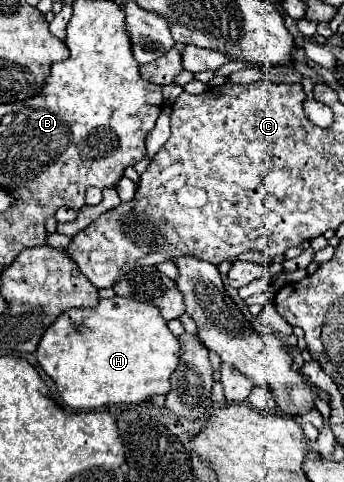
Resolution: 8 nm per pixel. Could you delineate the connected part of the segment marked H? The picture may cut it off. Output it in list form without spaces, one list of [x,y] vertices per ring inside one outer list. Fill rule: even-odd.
[[[115,296],[111,300],[101,300],[95,308],[71,308],[67,312],[63,312],[45,332],[45,336],[41,338],[39,342],[39,348],[37,348],[37,360],[41,364],[41,368],[45,370],[45,374],[55,382],[57,386],[57,392],[59,396],[63,398],[63,402],[75,410],[93,410],[97,406],[103,406],[103,404],[139,404],[143,400],[147,400],[147,396],[167,396],[169,390],[171,390],[171,376],[173,372],[177,370],[179,366],[179,360],[181,358],[181,342],[171,334],[171,330],[167,328],[167,320],[161,318],[157,306],[153,304],[145,304],[145,302],[137,302],[135,298],[121,298],[121,296]]]

